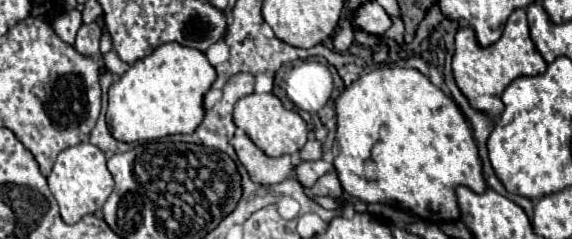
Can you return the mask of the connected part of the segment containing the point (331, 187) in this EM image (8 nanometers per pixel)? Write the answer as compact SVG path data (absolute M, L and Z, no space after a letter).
M332 172L324 174L322 178L318 178L316 184L310 186L310 188L304 188L304 192L306 192L308 198L314 198L314 196L332 196L332 198L336 198L336 202L342 206L342 202L340 202L342 186L340 186L338 176L332 174Z

